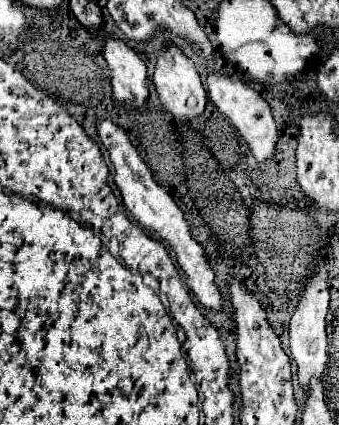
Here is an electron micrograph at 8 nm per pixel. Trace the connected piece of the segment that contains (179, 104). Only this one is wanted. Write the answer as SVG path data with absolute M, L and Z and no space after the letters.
M169 46L165 52L157 56L157 66L155 66L155 90L159 94L159 100L167 112L175 116L177 122L187 122L195 120L205 112L207 106L207 92L201 84L201 78L195 70L195 64L175 46Z

